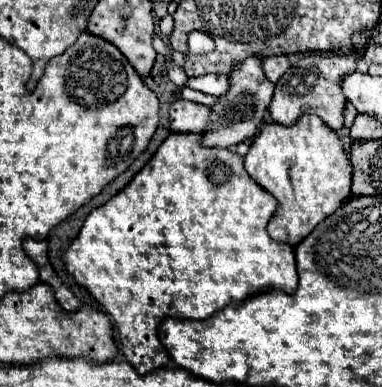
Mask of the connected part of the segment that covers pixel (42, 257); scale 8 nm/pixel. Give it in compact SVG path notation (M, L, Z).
M26 238L22 244L24 252L36 262L36 266L42 270L42 280L50 282L50 274L52 274L52 266L48 262L48 242L46 240L34 240L34 238Z

